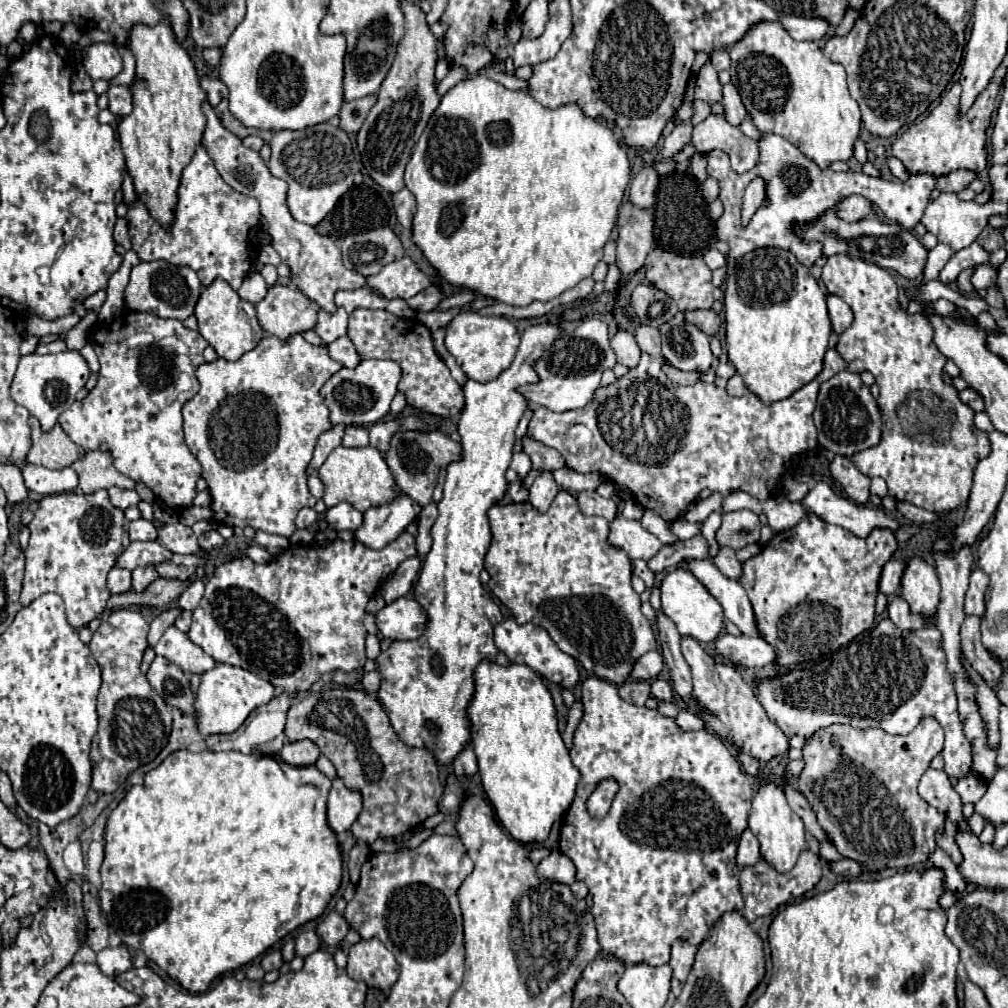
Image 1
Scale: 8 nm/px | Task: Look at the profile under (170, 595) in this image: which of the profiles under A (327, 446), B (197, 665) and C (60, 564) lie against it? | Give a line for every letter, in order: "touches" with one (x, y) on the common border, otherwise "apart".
A: apart
B: apart
C: touches (106, 604)

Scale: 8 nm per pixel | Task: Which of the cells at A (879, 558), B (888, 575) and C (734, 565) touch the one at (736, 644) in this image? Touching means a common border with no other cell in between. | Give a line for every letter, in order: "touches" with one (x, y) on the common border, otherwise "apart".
A: touches (770, 644)
B: apart
C: apart

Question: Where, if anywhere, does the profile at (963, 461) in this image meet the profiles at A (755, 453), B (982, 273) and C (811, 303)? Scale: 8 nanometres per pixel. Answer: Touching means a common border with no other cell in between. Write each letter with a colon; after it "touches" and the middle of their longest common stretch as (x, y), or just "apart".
A: touches (842, 356)
B: apart
C: touches (823, 288)

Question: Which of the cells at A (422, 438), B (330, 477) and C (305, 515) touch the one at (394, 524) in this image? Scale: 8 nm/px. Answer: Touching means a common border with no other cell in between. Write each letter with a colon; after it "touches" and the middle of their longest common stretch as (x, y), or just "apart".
A: touches (412, 499)
B: touches (382, 504)
C: apart

